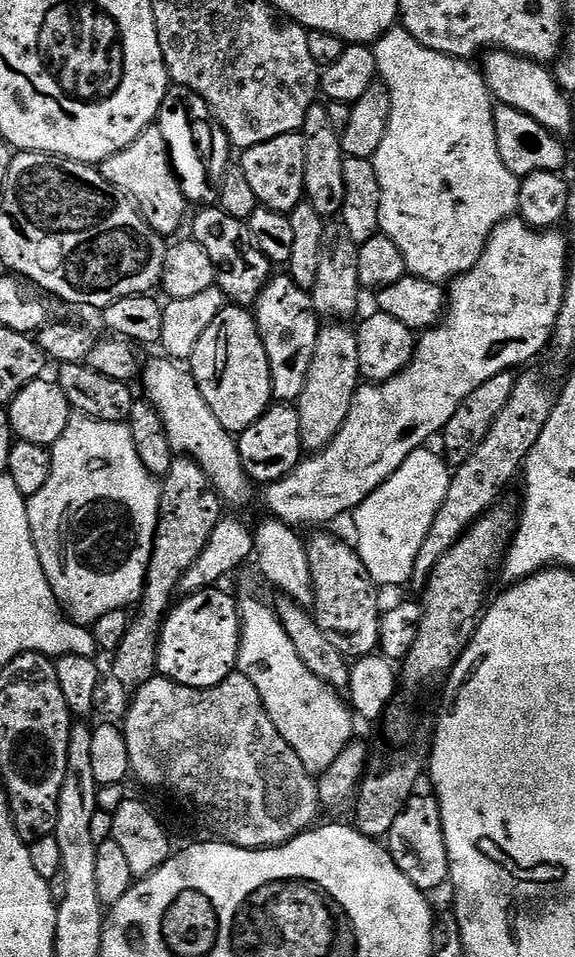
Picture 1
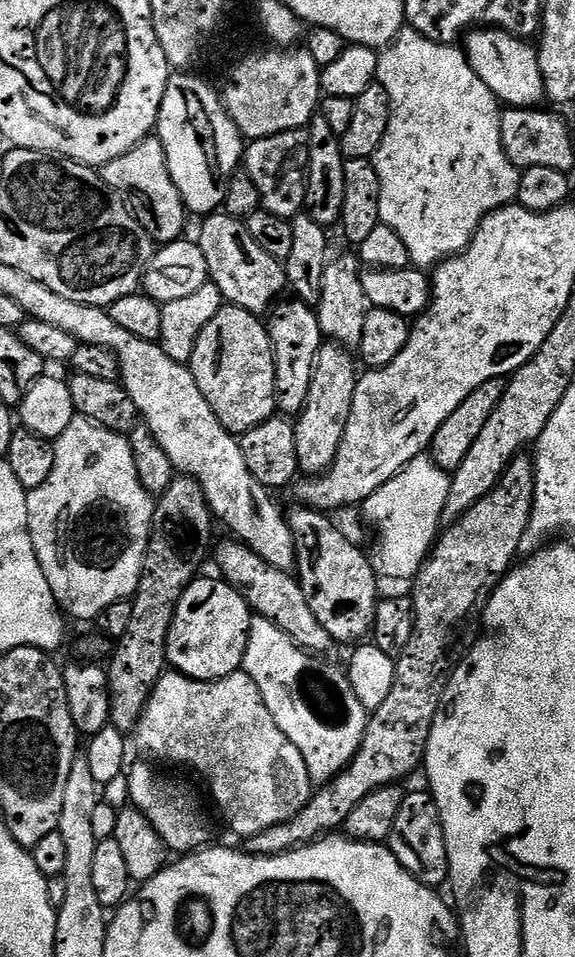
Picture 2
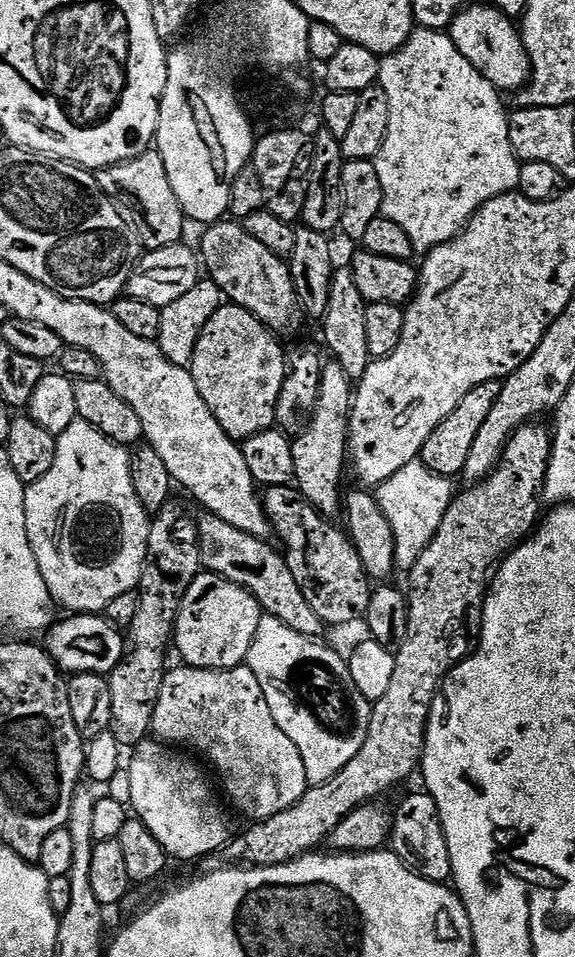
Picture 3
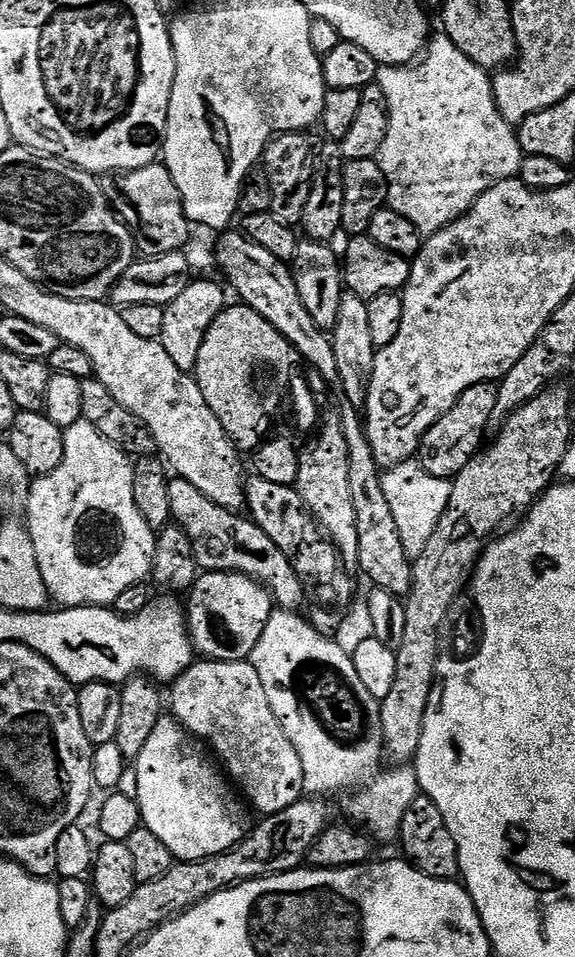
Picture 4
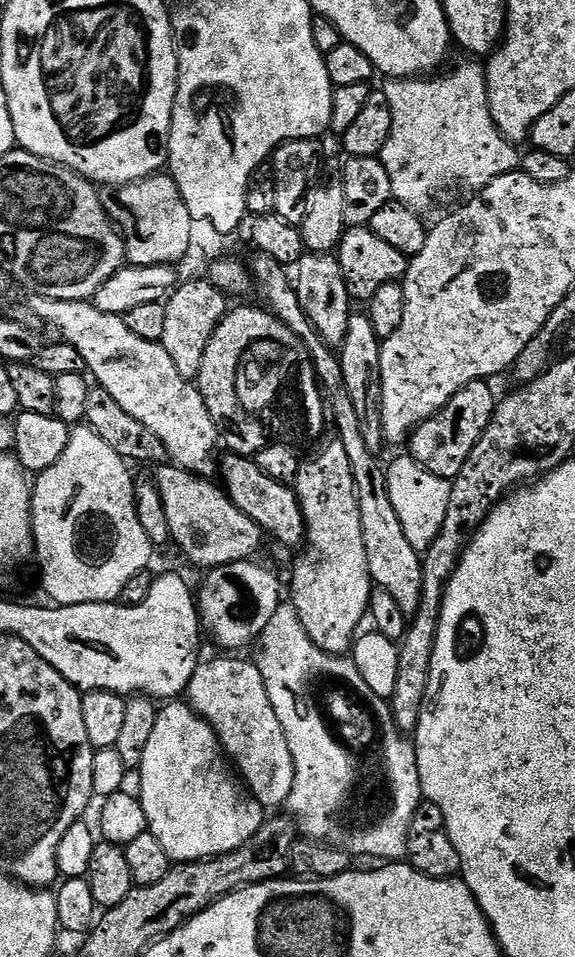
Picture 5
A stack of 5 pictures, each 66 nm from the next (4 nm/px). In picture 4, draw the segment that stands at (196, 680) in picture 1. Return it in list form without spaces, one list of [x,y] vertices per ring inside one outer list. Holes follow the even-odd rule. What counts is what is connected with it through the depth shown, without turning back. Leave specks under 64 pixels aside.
[[[204,572],[186,596],[188,637],[203,659],[248,660],[273,611],[272,596],[258,581],[237,572]]]

